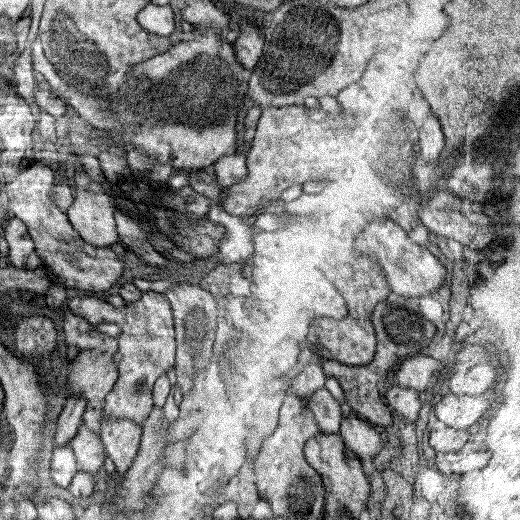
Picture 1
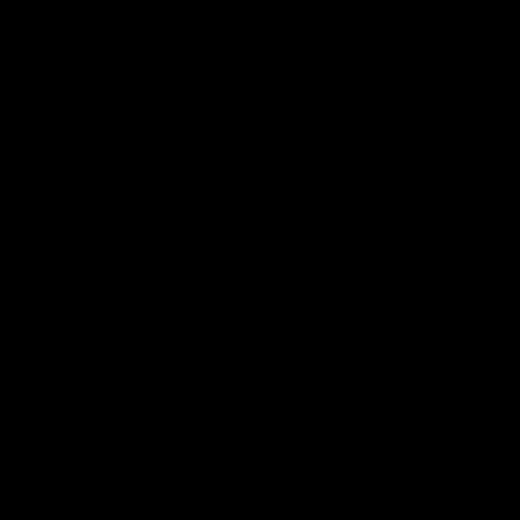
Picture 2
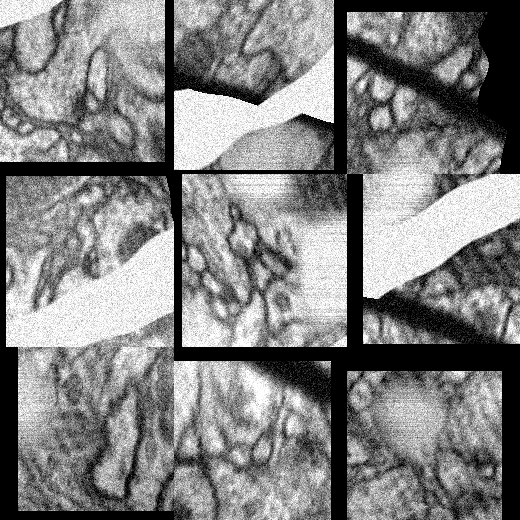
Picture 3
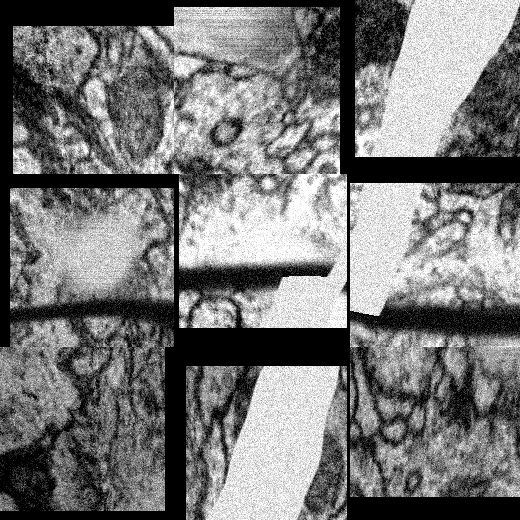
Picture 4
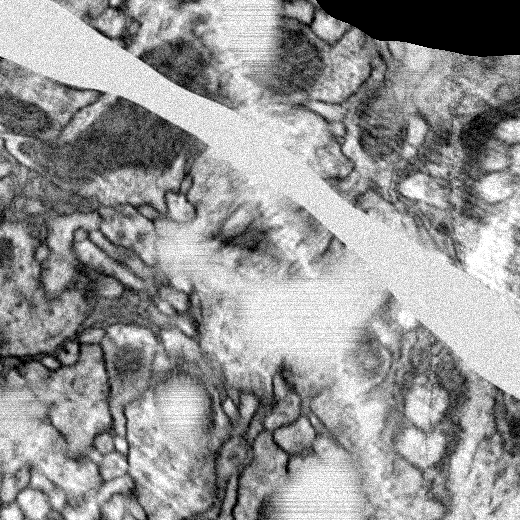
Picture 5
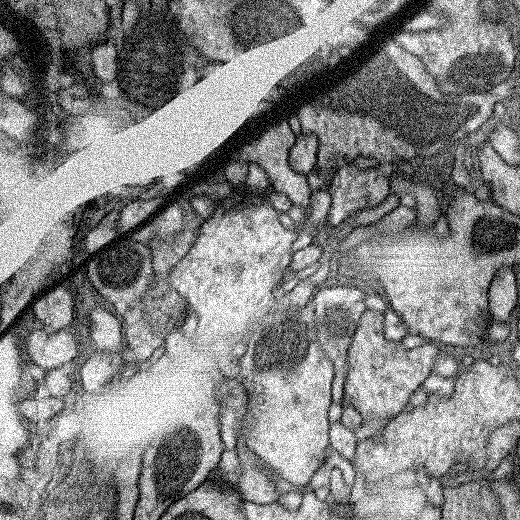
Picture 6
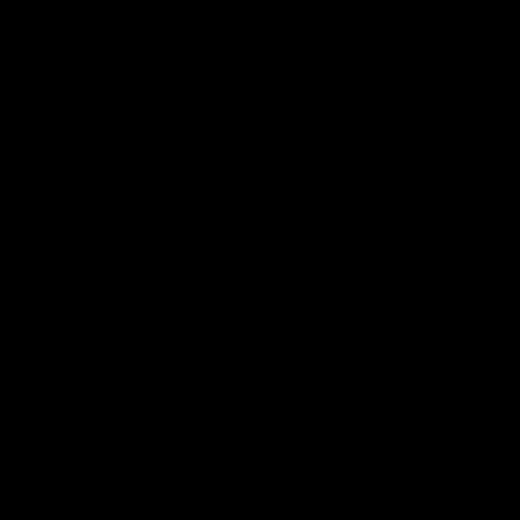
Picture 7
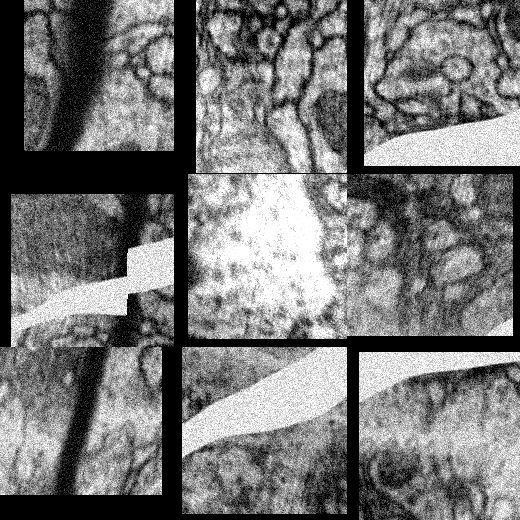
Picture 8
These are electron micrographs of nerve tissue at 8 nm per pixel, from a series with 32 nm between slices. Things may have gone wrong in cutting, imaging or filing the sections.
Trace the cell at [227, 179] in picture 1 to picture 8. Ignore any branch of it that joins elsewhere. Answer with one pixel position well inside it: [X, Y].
[511, 86]

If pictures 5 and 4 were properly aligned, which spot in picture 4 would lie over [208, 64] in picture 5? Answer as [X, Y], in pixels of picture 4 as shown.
[314, 44]

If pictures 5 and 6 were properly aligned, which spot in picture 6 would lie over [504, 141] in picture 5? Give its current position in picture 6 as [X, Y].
[2, 53]

